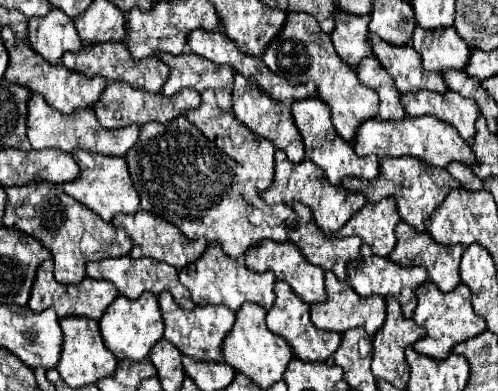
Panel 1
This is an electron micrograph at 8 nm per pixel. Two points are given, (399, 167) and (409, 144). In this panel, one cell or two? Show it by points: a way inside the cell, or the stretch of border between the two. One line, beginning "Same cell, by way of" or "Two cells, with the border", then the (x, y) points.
Two cells, with the border (379, 159), (384, 159), (387, 157), (397, 158), (400, 156), (413, 156), (414, 158), (419, 158), (419, 161), (425, 162), (425, 165), (446, 169)

